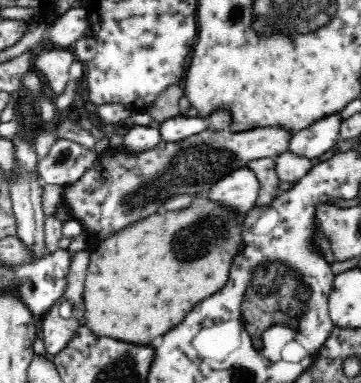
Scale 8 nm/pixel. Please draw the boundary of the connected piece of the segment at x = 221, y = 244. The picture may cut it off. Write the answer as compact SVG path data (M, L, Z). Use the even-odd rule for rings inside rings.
M208 195L192 197L194 200L188 208L152 214L113 232L96 248L89 249L82 295L82 320L92 329L92 333L138 345L150 345L156 337L180 324L198 302L227 286L232 260L242 250L244 219L230 208L209 200Z

